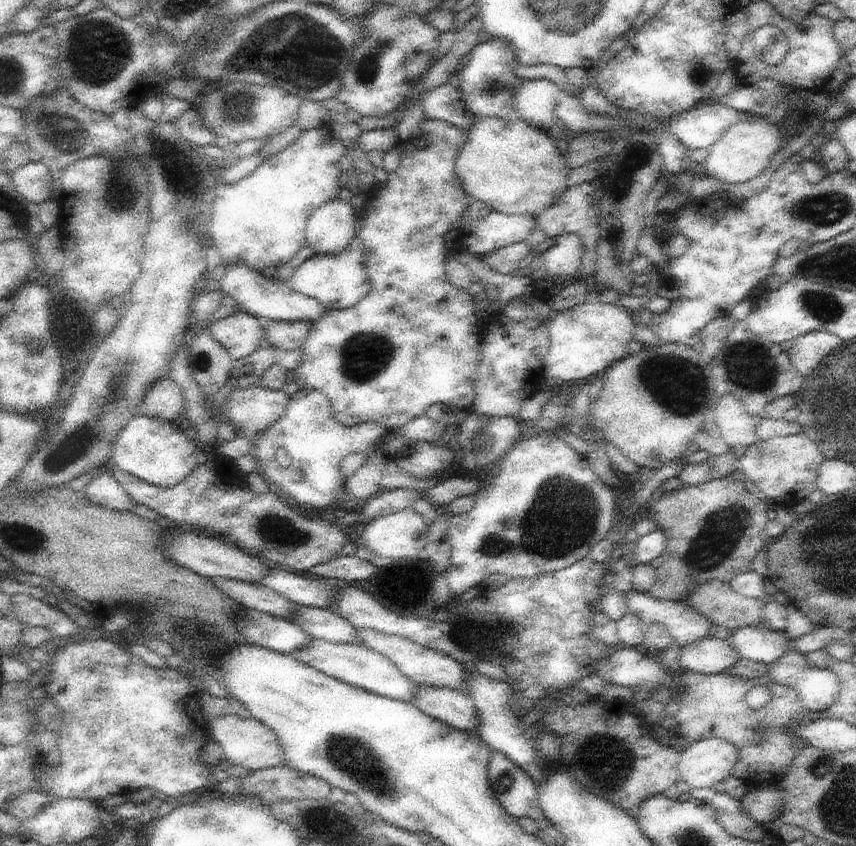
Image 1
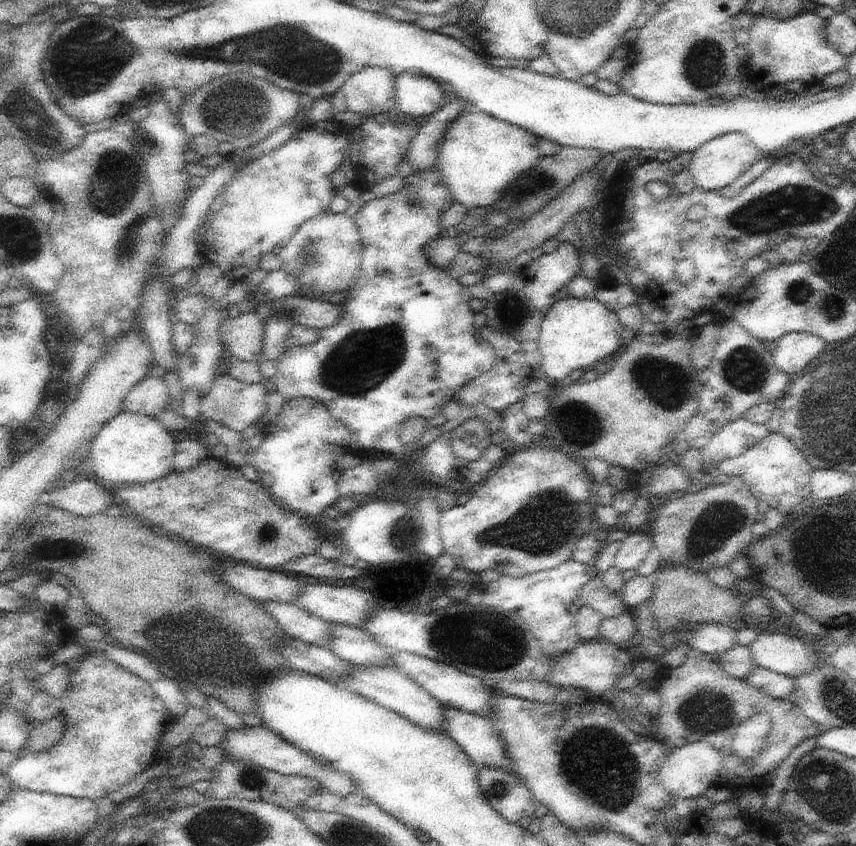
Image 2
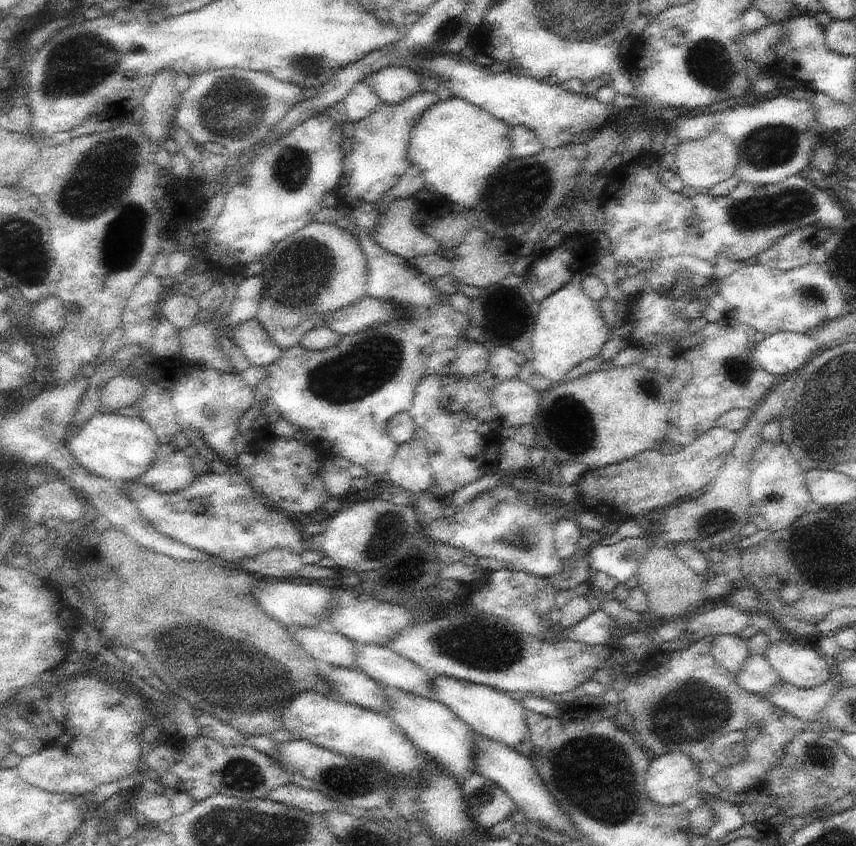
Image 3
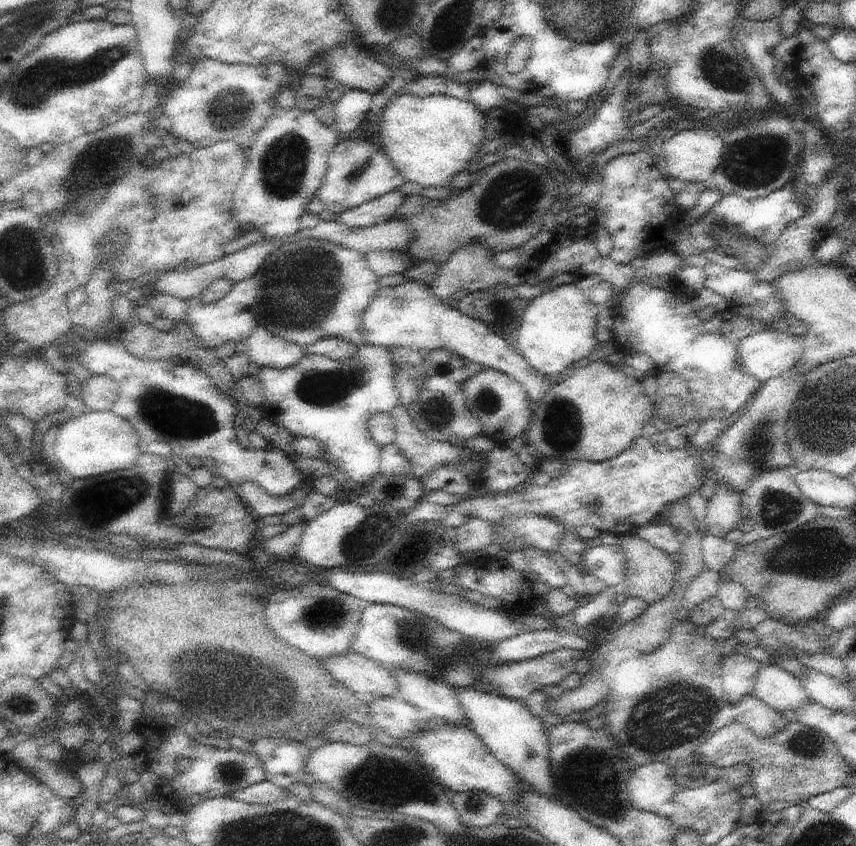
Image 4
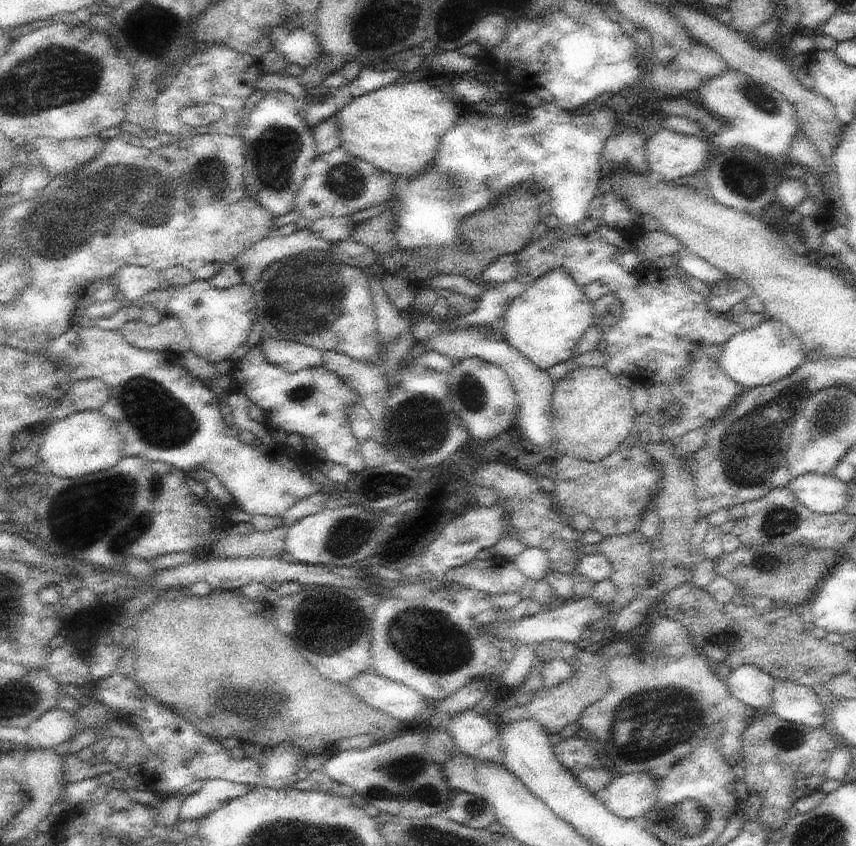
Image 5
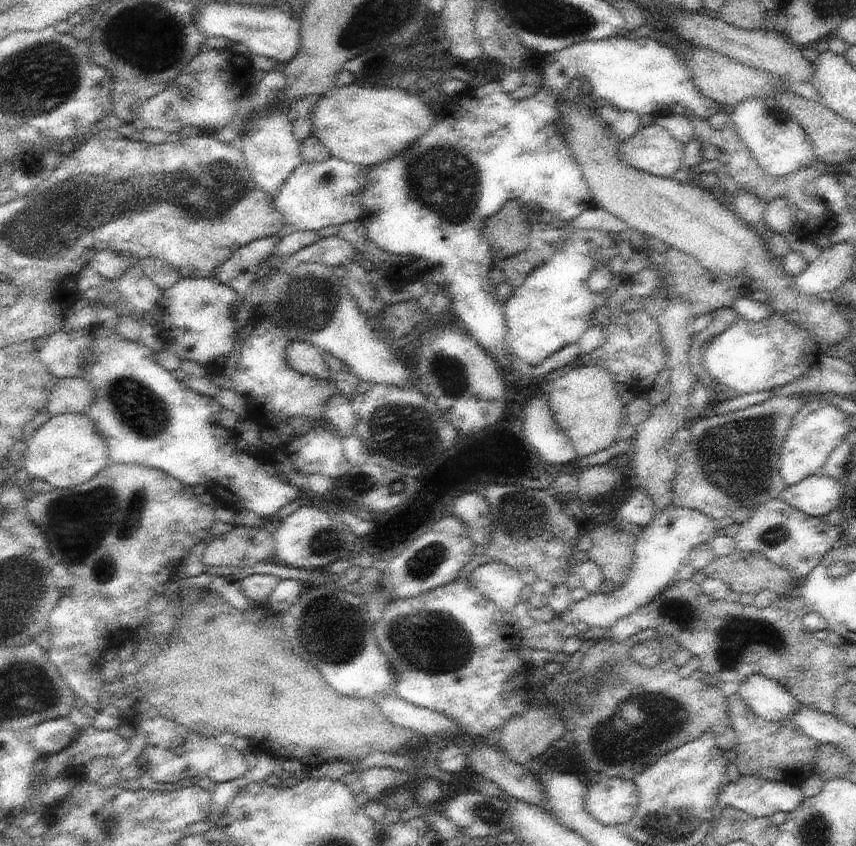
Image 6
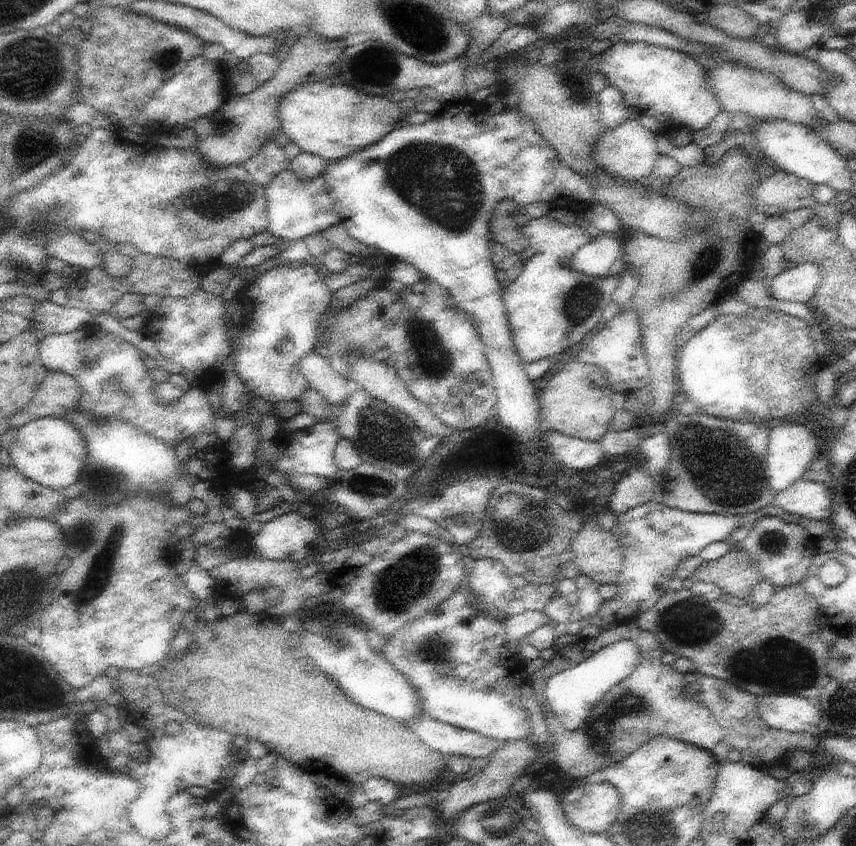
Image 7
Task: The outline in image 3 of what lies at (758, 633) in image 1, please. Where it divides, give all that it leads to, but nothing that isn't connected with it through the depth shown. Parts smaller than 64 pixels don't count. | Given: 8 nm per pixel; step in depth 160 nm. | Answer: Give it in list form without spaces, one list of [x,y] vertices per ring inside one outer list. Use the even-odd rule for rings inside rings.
[[[782,639],[770,642],[763,654],[782,681],[812,688],[832,677],[828,664],[815,645]]]

